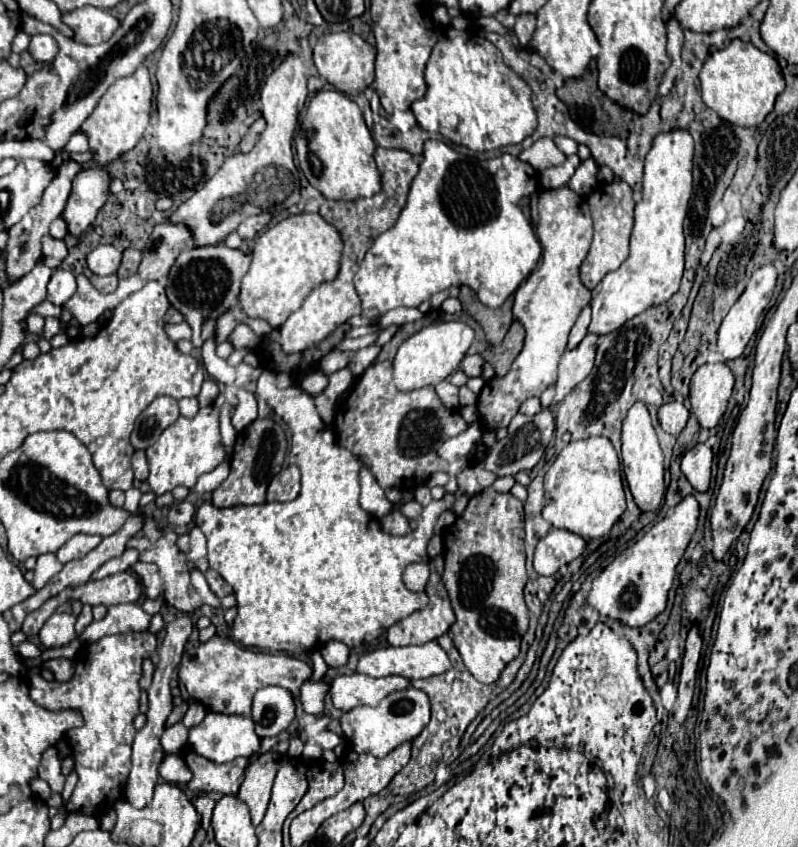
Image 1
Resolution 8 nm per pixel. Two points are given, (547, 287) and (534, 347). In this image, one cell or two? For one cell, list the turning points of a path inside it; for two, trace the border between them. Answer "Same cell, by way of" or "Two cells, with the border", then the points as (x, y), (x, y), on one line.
Same cell, by way of (552, 329)

